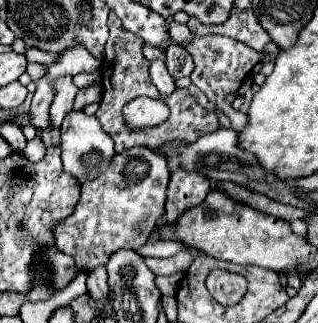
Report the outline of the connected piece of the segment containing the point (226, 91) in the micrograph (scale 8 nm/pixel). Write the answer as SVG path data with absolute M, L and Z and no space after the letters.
M207 34L207 36L195 36L191 38L191 42L187 42L187 52L193 56L193 62L195 62L195 70L193 74L189 76L191 82L205 92L207 100L227 115L231 121L234 130L239 129L245 124L249 124L249 116L245 112L239 112L232 107L233 100L241 94L245 94L249 88L251 88L251 76L253 74L259 74L263 64L271 60L269 54L263 54L263 52L257 52L253 48L249 48L247 44L241 44L233 38L227 38L227 36L217 36L217 34Z

